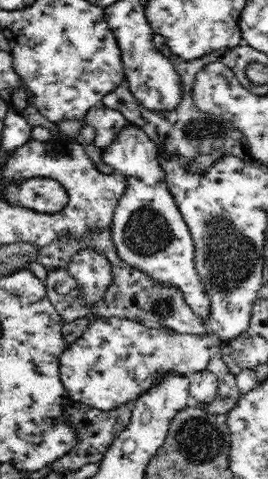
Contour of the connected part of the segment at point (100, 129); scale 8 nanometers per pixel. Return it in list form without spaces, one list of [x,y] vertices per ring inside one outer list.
[[[104,104],[91,107],[85,115],[83,121],[95,128],[96,137],[93,145],[105,149],[113,143],[113,139],[121,133],[124,126],[129,125],[128,119],[119,111],[107,109]]]

